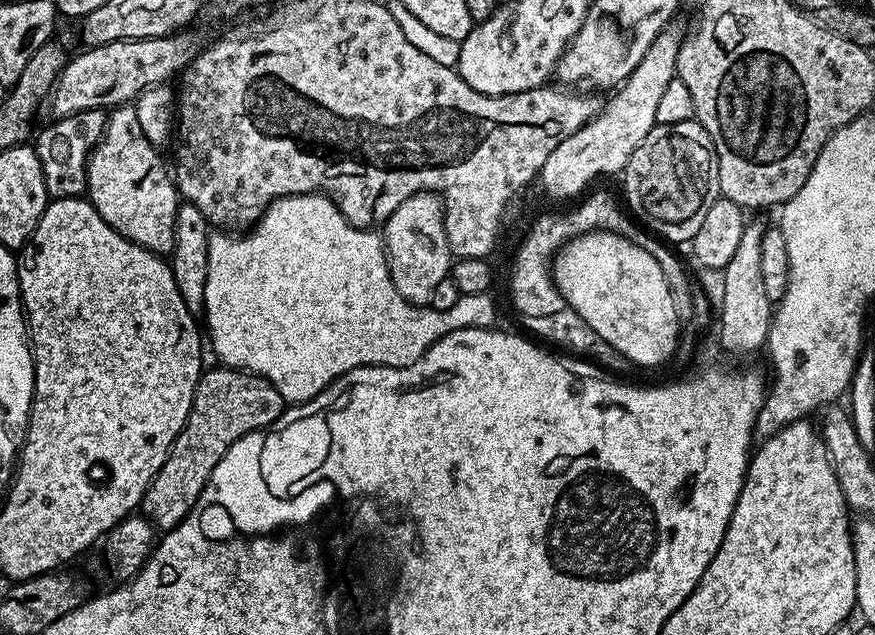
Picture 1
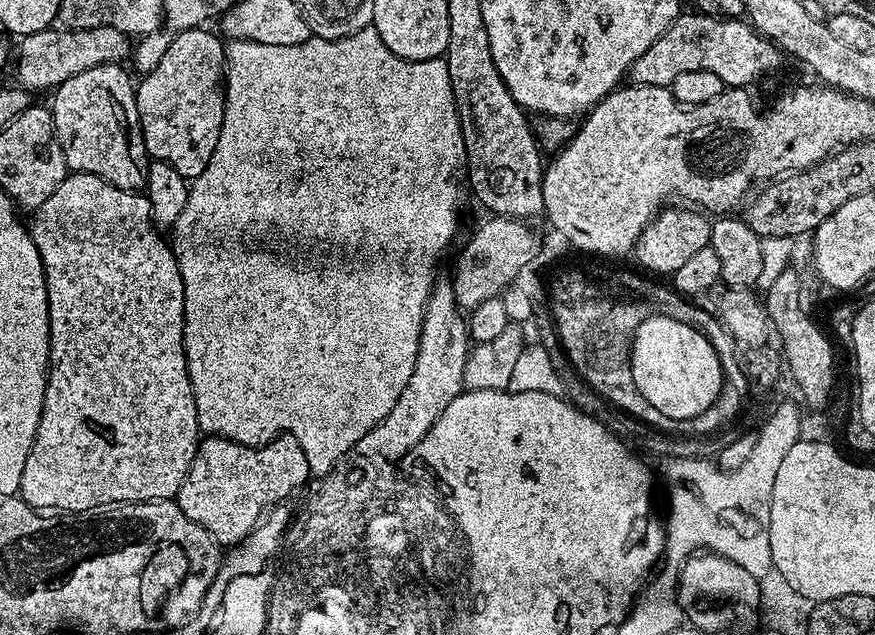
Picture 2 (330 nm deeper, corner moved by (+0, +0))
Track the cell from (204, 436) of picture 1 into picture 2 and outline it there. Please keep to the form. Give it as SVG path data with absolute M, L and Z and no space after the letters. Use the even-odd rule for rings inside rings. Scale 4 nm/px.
M281 434L269 444L251 448L221 436L205 435L196 446L190 470L174 499L182 514L216 537L217 544L235 546L256 529L269 509L298 491L307 480L306 450L298 446L298 438Z

